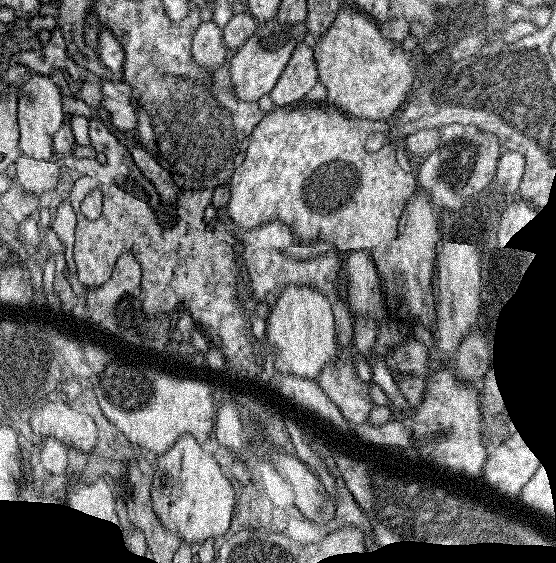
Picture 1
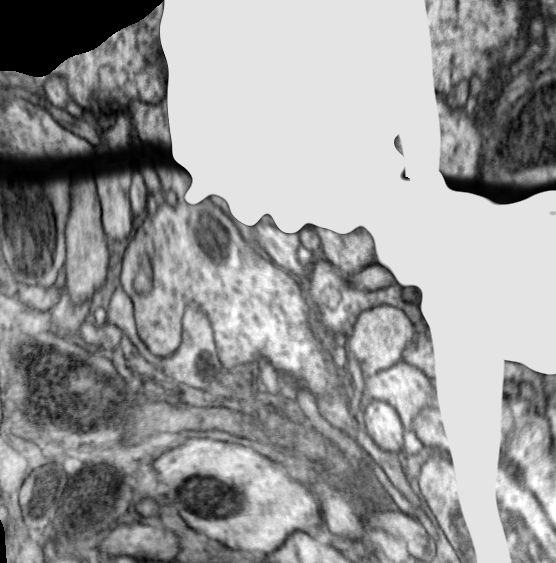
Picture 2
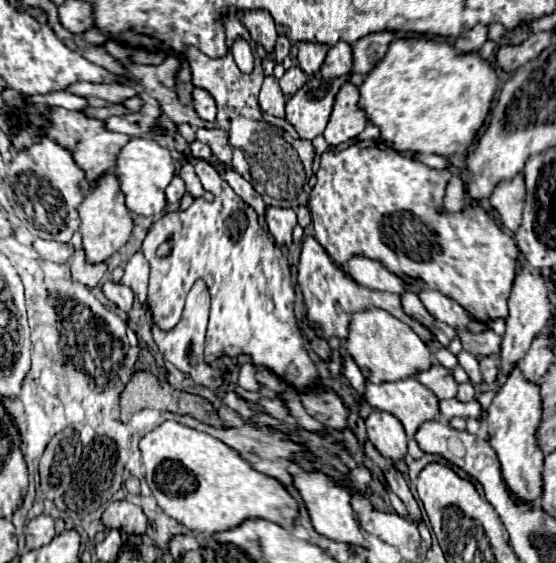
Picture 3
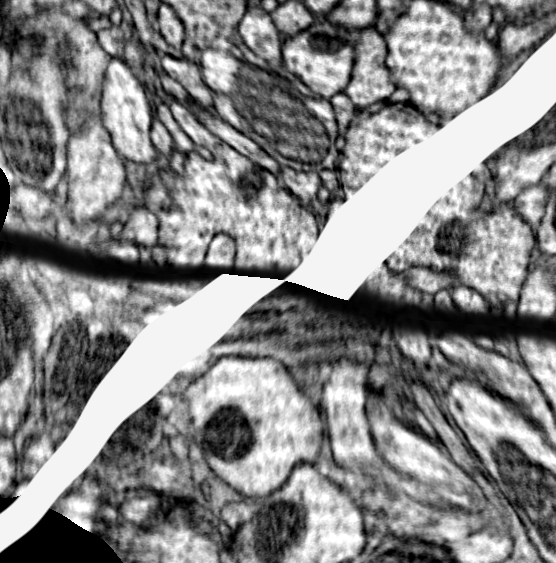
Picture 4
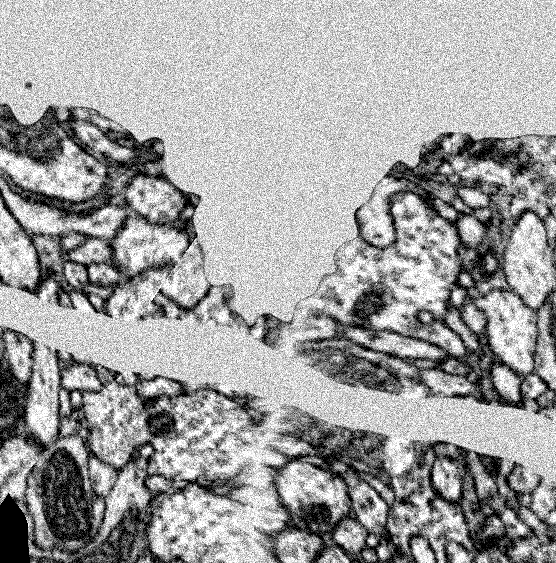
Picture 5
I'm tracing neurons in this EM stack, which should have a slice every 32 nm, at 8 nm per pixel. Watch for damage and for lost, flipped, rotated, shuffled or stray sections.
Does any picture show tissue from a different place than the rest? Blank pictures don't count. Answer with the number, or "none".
none

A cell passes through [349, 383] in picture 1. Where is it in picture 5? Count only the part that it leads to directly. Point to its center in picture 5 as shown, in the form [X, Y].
[101, 274]

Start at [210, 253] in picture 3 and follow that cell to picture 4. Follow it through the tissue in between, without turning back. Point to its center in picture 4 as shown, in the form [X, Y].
[279, 246]

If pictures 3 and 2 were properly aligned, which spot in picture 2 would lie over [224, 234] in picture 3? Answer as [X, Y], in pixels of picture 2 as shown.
[202, 249]

